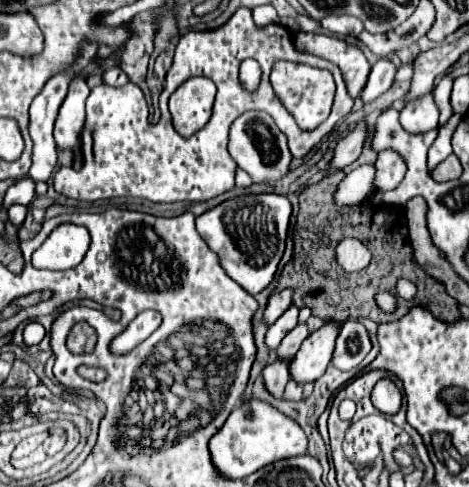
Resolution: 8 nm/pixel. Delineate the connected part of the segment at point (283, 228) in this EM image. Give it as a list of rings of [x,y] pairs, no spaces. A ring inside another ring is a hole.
[[[245,193],[235,199],[223,201],[221,205],[205,211],[197,217],[197,231],[217,253],[225,273],[239,283],[247,293],[255,295],[263,291],[281,261],[285,249],[285,237],[291,217],[291,203],[279,193]]]

